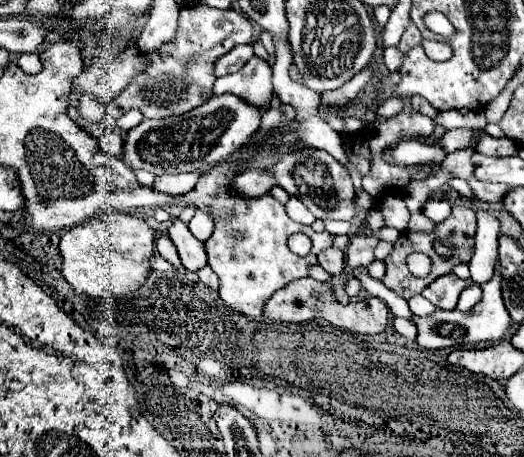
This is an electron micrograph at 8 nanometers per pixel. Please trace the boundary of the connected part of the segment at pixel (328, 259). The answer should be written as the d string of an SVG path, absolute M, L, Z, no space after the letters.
M324 249L318 255L318 263L324 267L324 271L328 271L332 277L340 275L344 271L344 253L340 249Z

